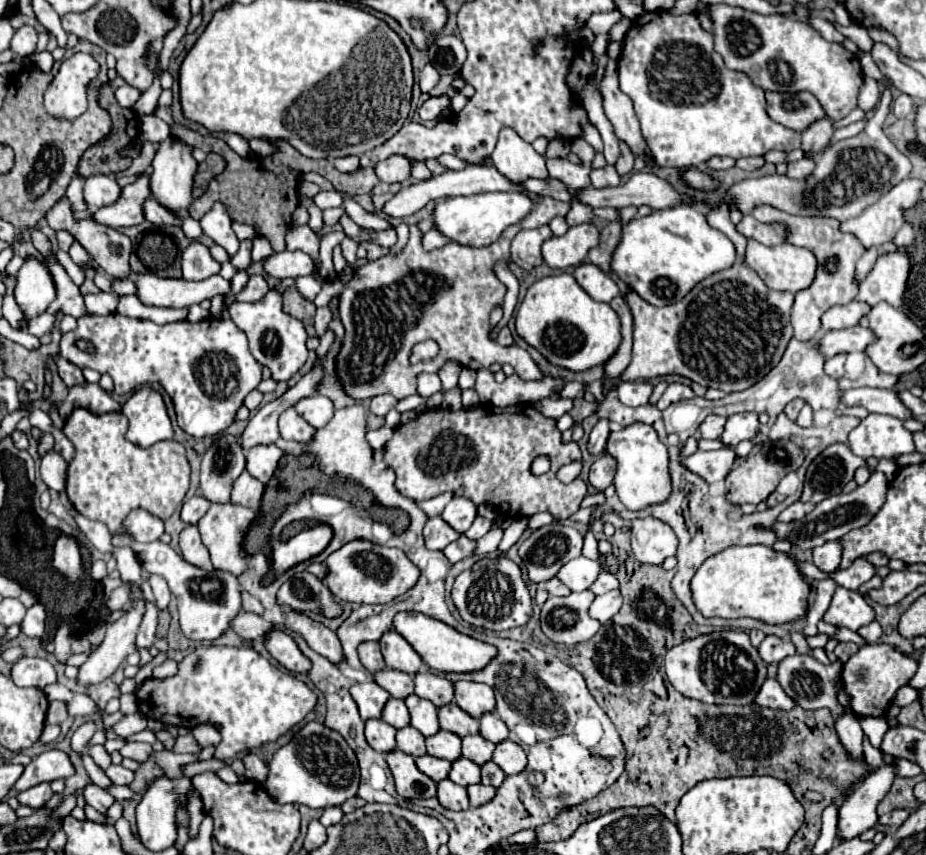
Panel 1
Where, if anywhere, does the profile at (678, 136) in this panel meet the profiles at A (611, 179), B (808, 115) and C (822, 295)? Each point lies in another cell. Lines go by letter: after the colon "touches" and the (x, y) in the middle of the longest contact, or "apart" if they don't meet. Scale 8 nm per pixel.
A: apart
B: touches (776, 121)
C: apart

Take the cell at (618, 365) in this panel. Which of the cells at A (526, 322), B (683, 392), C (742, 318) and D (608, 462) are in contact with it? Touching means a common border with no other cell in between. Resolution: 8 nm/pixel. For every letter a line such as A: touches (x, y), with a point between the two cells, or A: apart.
A: touches (620, 333)
B: apart
C: touches (632, 334)
D: apart

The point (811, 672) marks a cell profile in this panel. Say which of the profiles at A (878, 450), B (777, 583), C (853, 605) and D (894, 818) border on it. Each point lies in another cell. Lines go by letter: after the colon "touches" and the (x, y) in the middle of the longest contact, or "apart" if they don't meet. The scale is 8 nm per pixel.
A: apart
B: apart
C: apart
D: apart

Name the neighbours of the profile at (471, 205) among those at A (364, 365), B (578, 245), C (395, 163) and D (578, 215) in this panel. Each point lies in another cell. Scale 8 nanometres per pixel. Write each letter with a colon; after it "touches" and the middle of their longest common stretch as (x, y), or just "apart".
A: touches (497, 238)
B: apart
C: apart
D: apart

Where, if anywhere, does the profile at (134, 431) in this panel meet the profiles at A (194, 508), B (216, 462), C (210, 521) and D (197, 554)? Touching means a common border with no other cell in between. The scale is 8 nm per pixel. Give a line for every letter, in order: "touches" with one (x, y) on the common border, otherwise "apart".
A: apart
B: apart
C: apart
D: apart

